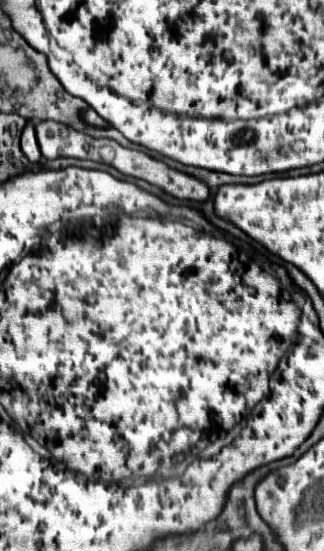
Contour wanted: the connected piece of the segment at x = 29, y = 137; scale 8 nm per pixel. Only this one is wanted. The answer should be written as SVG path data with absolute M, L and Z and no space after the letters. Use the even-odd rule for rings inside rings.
M31 122L23 130L21 150L23 150L23 154L27 156L29 162L39 162L41 160L41 150L39 150L39 144L37 144L37 138L35 138L35 128L33 128Z

